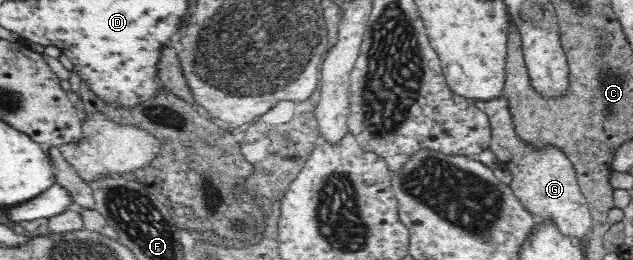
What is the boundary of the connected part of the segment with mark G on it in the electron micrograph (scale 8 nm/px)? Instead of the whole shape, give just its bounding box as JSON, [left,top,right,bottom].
[473,95,592,243]

